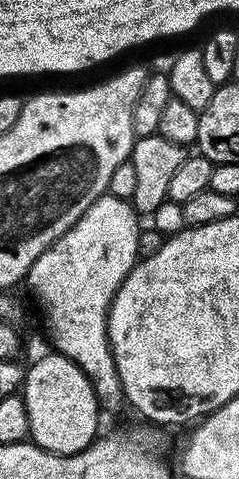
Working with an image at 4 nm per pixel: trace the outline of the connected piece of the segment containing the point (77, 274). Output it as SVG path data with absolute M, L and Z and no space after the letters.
M111 195L99 197L90 203L90 207L86 207L82 219L78 219L70 231L63 233L46 251L42 251L42 255L38 255L38 259L29 267L26 278L26 285L32 288L33 295L44 304L44 325L52 336L51 348L73 361L86 374L96 393L96 400L105 410L116 409L124 401L118 367L114 367L114 355L108 342L108 312L118 287L122 287L126 275L130 275L140 257L138 239L142 222L139 220L141 218L132 208L131 201L123 201Z

